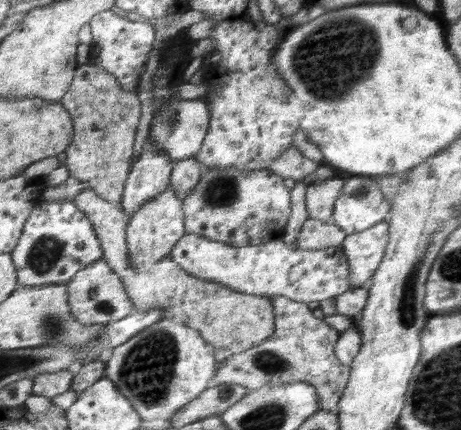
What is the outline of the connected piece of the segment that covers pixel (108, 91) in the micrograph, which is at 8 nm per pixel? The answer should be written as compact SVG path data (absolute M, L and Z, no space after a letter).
M78 65L72 86L59 100L73 119L73 140L69 144L66 169L70 176L88 184L111 204L121 205L128 182L136 126L140 122L140 100L136 90L123 89L117 77L102 65Z

